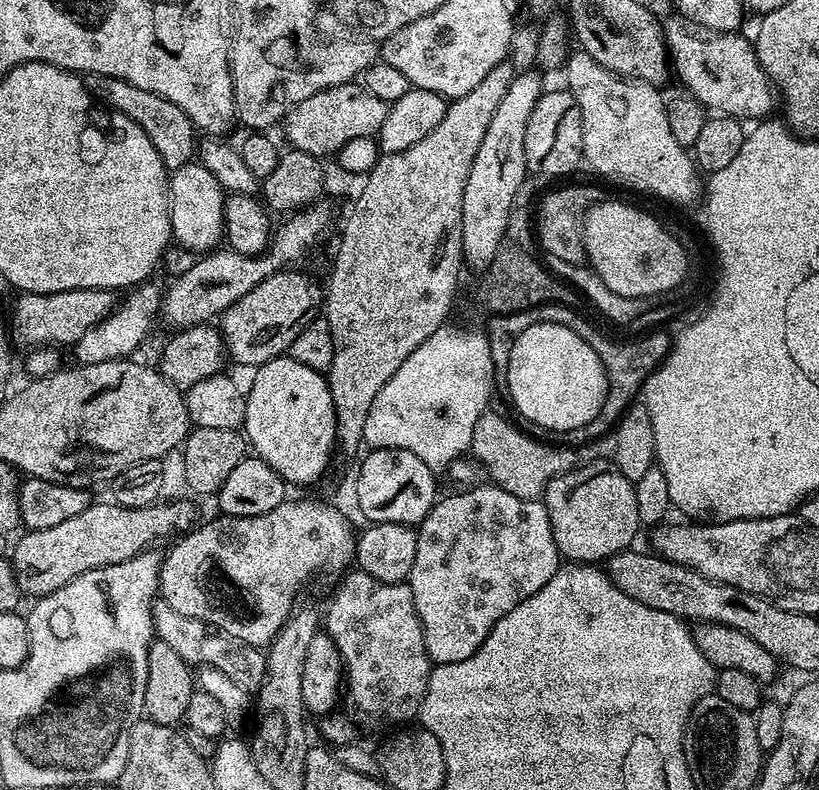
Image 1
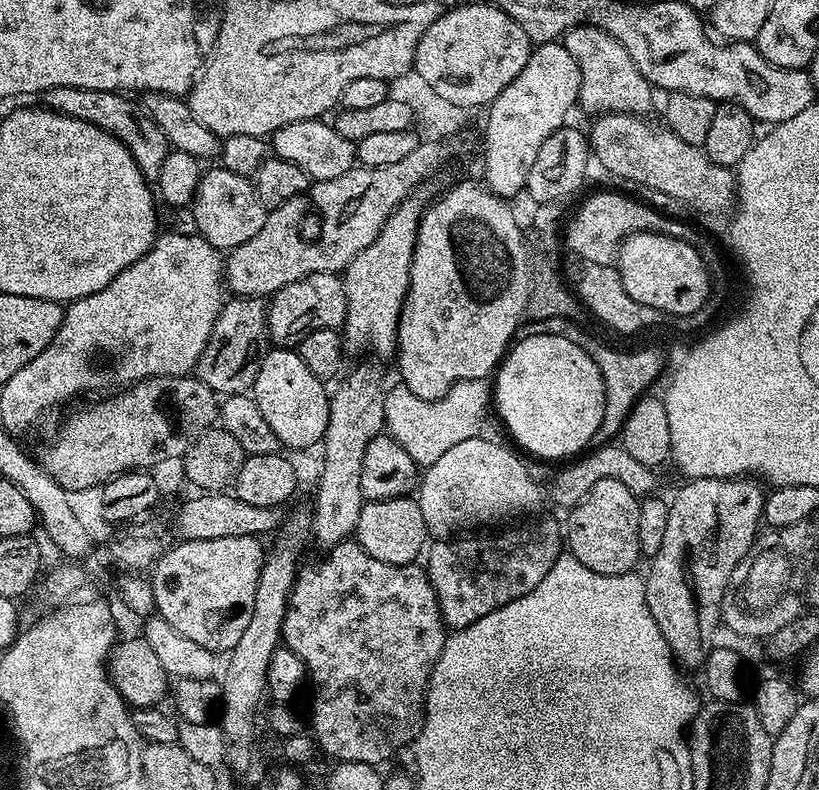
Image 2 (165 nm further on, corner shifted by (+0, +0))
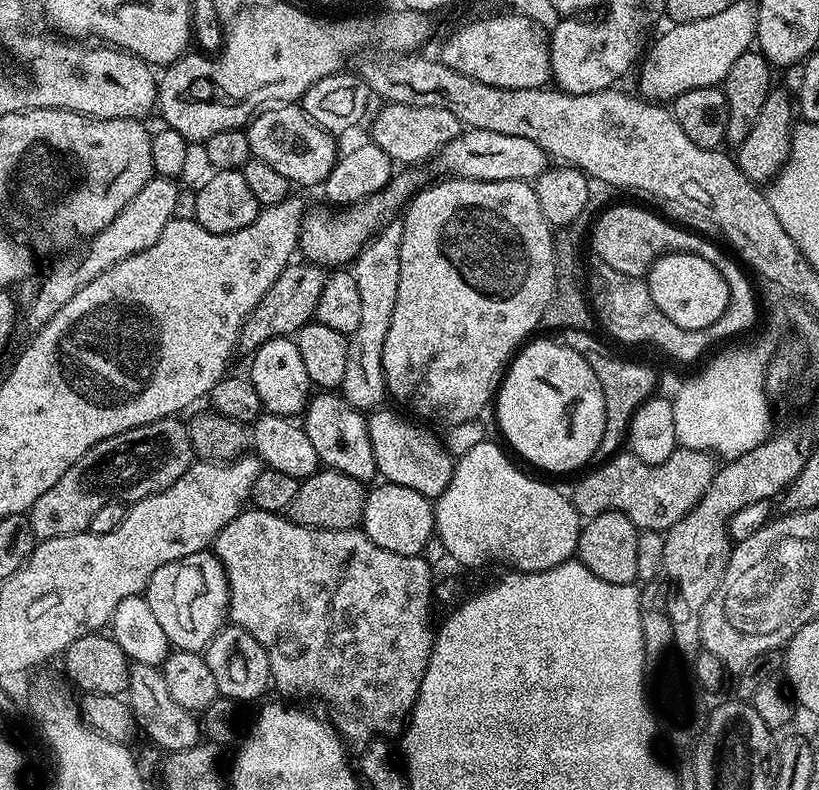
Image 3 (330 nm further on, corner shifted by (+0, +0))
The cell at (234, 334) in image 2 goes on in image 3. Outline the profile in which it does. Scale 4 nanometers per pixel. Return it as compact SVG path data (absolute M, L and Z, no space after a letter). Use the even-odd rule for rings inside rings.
M293 262L278 274L278 282L266 290L262 302L249 316L244 329L240 331L239 351L245 354L257 352L267 340L279 336L295 337L302 325L315 317L318 300L322 298L322 290L326 279L325 269L311 262Z

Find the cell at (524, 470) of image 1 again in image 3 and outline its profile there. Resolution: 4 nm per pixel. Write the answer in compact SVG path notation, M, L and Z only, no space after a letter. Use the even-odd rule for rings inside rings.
M680 446L661 464L647 464L631 451L621 450L596 467L600 468L585 471L576 489L570 492L571 502L581 518L590 521L607 512L623 512L637 530L664 534L706 494L718 464L711 452Z

